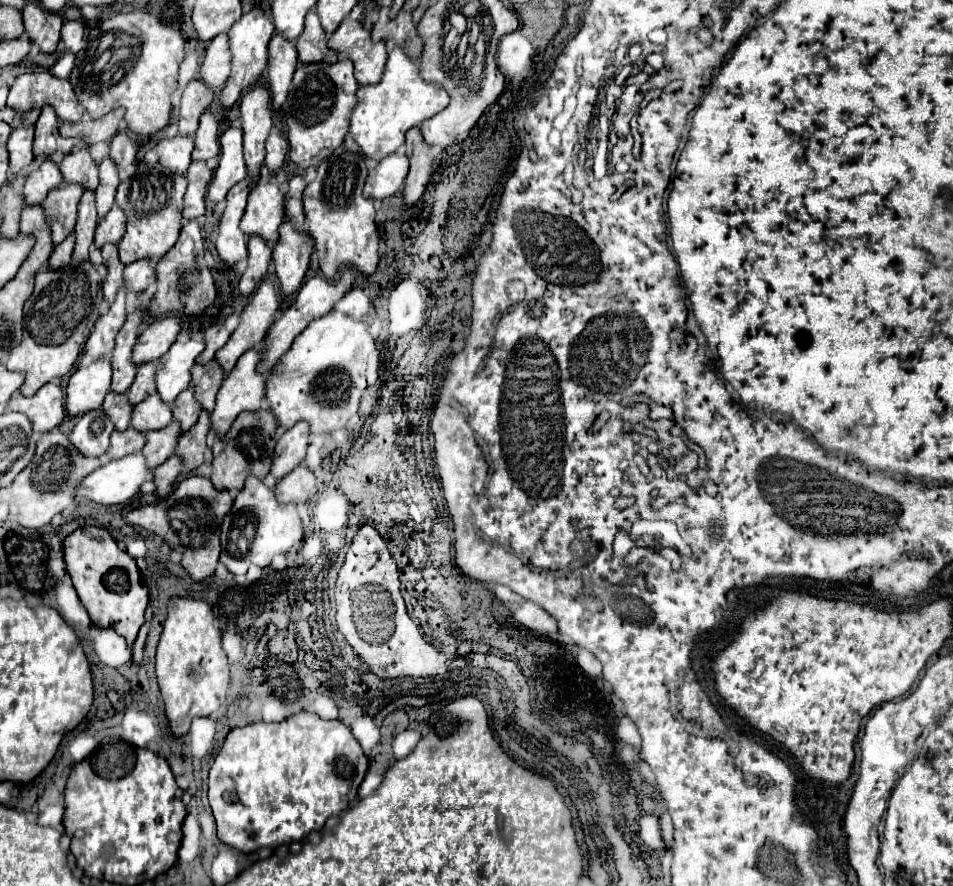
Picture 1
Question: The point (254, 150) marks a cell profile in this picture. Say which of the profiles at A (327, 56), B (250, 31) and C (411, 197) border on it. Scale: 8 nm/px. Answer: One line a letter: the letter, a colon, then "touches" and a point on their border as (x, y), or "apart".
A: apart
B: touches (244, 92)
C: apart

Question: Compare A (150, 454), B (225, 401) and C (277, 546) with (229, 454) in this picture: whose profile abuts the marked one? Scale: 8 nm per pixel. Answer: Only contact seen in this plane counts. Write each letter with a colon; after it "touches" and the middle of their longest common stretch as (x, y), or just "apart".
A: apart
B: touches (235, 419)
C: touches (245, 480)

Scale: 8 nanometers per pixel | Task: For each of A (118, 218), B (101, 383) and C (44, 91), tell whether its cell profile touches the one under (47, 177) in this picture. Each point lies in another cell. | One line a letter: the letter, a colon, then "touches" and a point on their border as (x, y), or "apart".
A: apart
B: apart
C: apart

